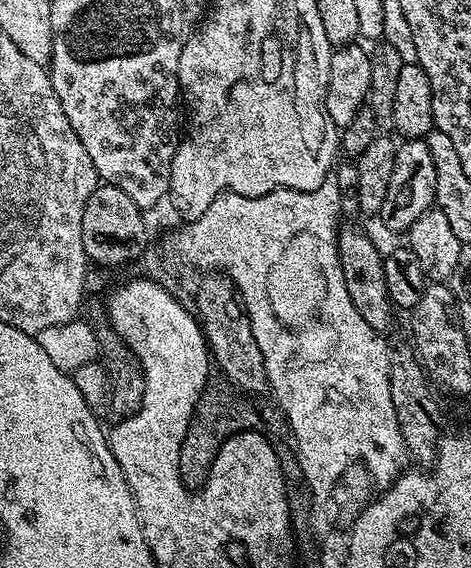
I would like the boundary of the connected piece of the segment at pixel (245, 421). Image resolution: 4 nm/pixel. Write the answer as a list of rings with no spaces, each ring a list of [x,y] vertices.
[[[219,373],[209,374],[202,386],[201,395],[194,405],[193,415],[190,417],[189,427],[186,429],[183,458],[189,463],[196,463],[199,459],[210,461],[218,457],[222,445],[227,439],[235,435],[251,432],[260,423],[260,415],[252,408],[247,394],[241,391],[235,383],[231,383],[225,375]]]

